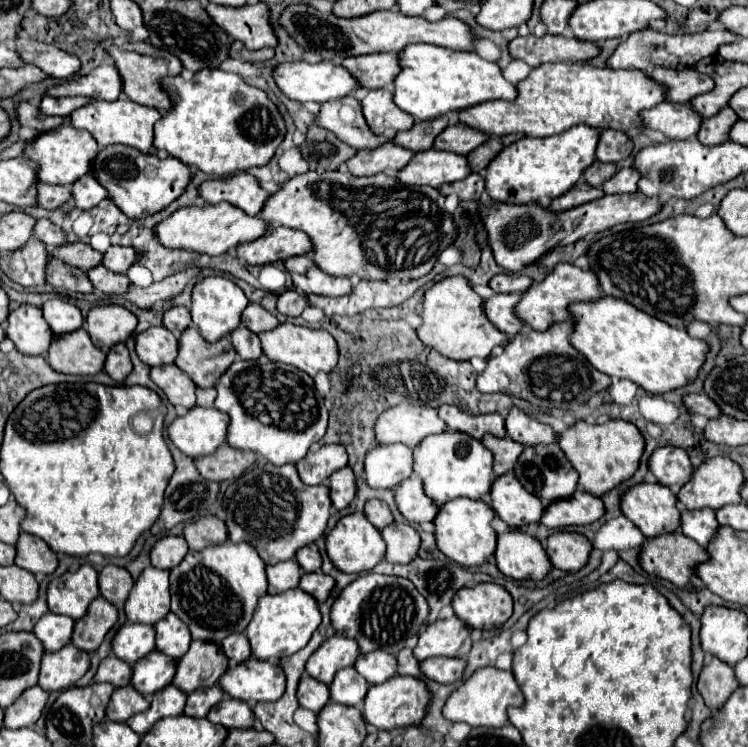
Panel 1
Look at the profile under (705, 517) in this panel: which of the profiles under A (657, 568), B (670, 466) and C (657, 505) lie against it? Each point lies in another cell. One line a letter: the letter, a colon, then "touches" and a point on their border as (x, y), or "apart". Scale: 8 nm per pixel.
A: touches (691, 538)
B: apart
C: touches (679, 519)

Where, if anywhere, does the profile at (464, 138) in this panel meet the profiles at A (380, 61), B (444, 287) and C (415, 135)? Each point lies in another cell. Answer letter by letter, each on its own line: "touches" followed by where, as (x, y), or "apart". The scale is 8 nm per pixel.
A: apart
B: apart
C: touches (438, 135)

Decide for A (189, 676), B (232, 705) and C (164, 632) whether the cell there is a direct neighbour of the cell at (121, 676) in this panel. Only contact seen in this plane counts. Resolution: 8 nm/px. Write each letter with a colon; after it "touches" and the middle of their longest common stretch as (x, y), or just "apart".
A: apart
B: apart
C: apart

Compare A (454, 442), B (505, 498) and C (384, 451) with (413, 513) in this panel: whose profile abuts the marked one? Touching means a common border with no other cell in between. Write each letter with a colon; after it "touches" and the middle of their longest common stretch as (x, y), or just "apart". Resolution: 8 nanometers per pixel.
A: touches (424, 491)
B: apart
C: touches (401, 480)

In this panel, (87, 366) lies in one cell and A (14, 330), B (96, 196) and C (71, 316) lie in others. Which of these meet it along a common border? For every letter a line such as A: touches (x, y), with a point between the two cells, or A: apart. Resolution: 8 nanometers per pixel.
A: touches (50, 343)
B: apart
C: touches (68, 331)

